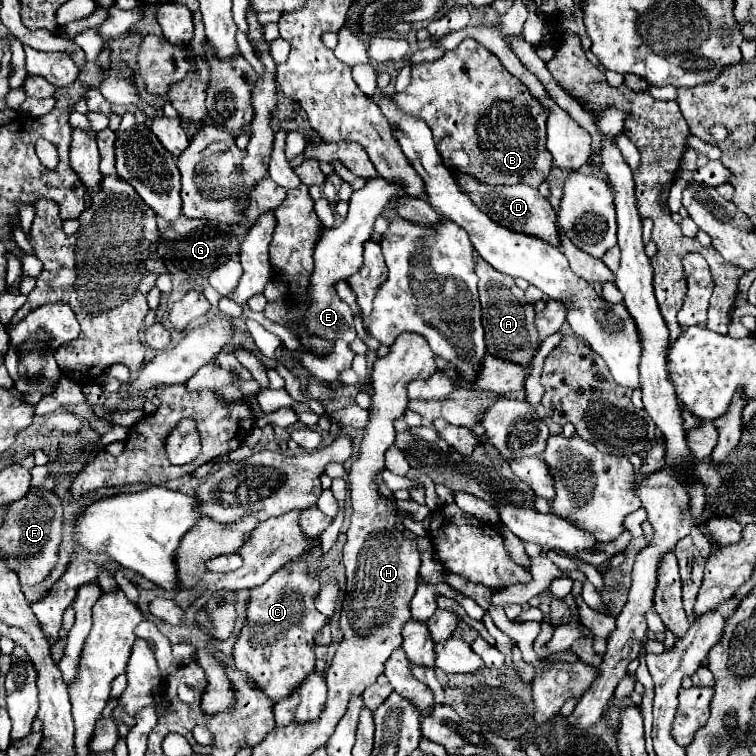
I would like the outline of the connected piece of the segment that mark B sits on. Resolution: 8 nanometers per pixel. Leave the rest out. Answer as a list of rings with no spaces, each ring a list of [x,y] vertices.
[[[465,38],[455,50],[445,52],[445,56],[439,60],[413,64],[411,82],[395,96],[395,102],[399,102],[403,112],[415,114],[431,126],[439,154],[443,154],[443,164],[447,168],[469,174],[483,184],[529,184],[539,188],[539,184],[547,180],[553,168],[553,158],[545,148],[547,110],[543,110],[543,106],[539,106],[539,102],[527,94],[527,88],[517,78],[511,78],[511,74],[503,70],[503,64],[499,58],[495,58],[493,52],[471,38]]]

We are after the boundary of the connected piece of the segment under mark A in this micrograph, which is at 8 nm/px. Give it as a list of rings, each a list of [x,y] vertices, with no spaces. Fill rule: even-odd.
[[[477,258],[475,274],[479,276],[479,298],[483,308],[483,326],[487,334],[487,350],[493,356],[513,360],[517,364],[531,364],[533,354],[539,346],[537,330],[535,330],[535,312],[533,304],[523,302],[523,290],[519,290],[511,276],[497,272],[489,262]]]

